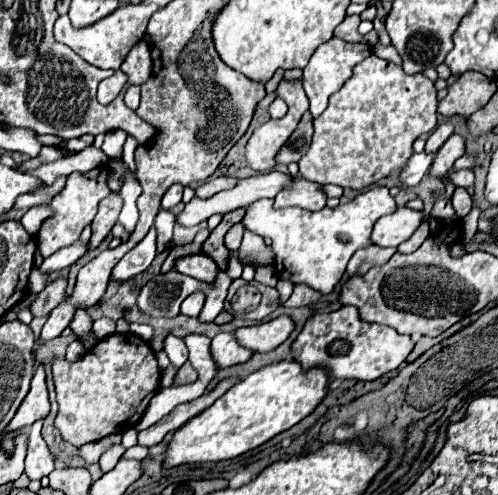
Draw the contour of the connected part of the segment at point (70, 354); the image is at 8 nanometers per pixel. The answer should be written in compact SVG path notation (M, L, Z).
M76 339L68 346L68 350L66 350L66 360L68 360L68 362L76 361L85 353L83 343L81 343L81 340Z

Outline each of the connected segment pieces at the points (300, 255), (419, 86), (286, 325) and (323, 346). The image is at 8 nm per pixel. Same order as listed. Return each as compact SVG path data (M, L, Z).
M378 186L358 194L348 204L340 204L334 210L322 208L318 212L304 208L276 210L270 198L262 198L248 206L242 222L248 230L254 230L254 233L264 238L272 238L272 248L276 252L274 268L280 278L286 278L294 284L308 284L322 294L330 294L342 280L350 256L360 248L372 246L370 236L374 222L380 216L392 214L394 210L396 202L388 188Z
M370 54L364 62L360 62L356 68L354 68L354 74L352 78L338 90L330 96L330 104L328 108L318 116L314 118L314 138L312 138L312 144L310 144L310 150L300 158L298 166L300 166L300 176L310 180L310 182L318 182L318 184L338 184L342 188L354 188L354 190L362 190L366 186L370 186L372 182L378 182L386 176L392 174L392 170L400 170L406 160L412 156L412 144L414 140L420 136L420 134L426 134L426 132L432 132L436 128L436 108L438 108L438 100L436 100L436 88L434 88L434 82L427 78L422 73L416 73L414 76L408 76L402 66L396 66L394 62L390 60L384 60L384 58L378 58L376 54Z
M278 316L270 322L256 326L242 326L234 332L238 344L250 348L252 352L270 352L278 348L294 330L294 322L288 316Z
M342 306L340 310L314 314L306 320L302 332L298 334L298 338L292 344L292 360L296 360L304 372L310 368L324 368L328 372L330 380L334 380L334 378L376 380L376 378L384 376L386 372L398 368L406 360L406 356L412 352L412 348L414 348L414 342L410 336L398 334L398 332L394 332L394 328L386 328L382 324L366 324L358 316L358 310L354 306Z

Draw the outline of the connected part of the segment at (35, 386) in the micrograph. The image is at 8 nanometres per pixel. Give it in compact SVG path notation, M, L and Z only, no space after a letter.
M38 364L32 378L32 388L24 398L24 402L20 404L8 428L30 426L34 420L44 418L48 412L50 412L50 400L48 400L48 388L46 388L46 372L44 372L44 364Z

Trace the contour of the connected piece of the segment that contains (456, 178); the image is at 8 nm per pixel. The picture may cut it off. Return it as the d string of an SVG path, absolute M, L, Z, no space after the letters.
M466 168L466 170L450 170L446 176L450 176L452 178L452 182L454 182L454 186L464 186L464 188L470 188L472 184L474 184L474 172L470 170L470 168Z

